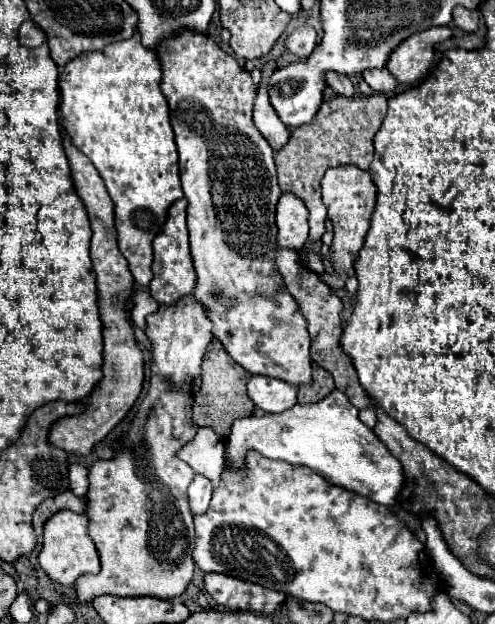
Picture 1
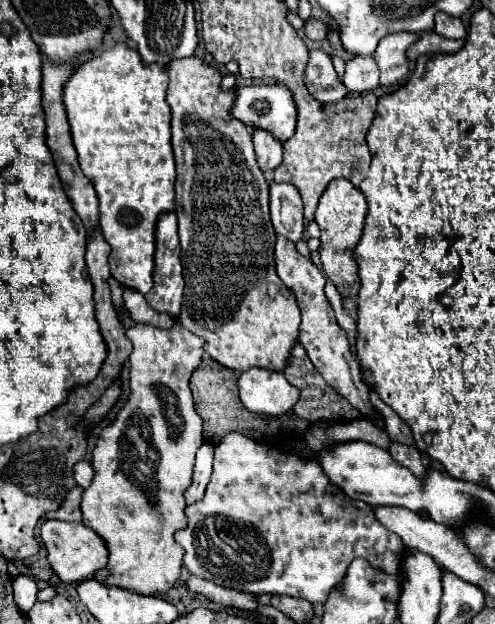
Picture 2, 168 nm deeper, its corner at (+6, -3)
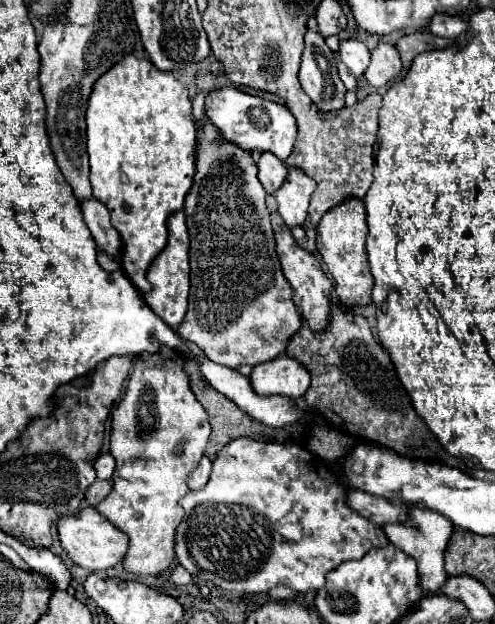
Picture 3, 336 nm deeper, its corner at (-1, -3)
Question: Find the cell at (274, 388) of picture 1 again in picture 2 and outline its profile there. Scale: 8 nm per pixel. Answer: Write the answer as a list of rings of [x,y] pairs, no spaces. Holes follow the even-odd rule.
[[[248,369],[240,375],[238,379],[238,389],[240,389],[240,401],[244,403],[244,407],[252,413],[266,413],[272,417],[280,417],[286,415],[294,403],[298,401],[300,391],[296,391],[296,387],[292,387],[286,379],[284,373],[276,373],[276,371],[266,371],[266,369]]]

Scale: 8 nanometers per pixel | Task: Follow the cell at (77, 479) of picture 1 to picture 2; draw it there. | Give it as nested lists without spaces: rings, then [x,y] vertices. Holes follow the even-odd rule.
[[[78,461],[74,465],[74,481],[82,489],[86,489],[90,485],[90,481],[92,481],[92,465],[88,461]]]

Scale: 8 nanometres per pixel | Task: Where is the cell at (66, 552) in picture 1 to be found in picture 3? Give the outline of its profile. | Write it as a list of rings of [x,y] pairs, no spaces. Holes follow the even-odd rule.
[[[85,507],[79,509],[77,515],[67,515],[59,519],[57,527],[59,527],[61,545],[69,553],[73,563],[89,571],[105,571],[115,567],[117,563],[123,561],[129,547],[129,537],[121,529],[115,529],[115,525],[109,523],[109,519],[103,517],[95,507]]]

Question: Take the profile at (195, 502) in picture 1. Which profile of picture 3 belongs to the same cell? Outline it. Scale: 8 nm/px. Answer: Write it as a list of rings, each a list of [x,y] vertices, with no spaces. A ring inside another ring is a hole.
[[[203,457],[199,461],[199,465],[189,473],[189,479],[187,479],[189,489],[195,489],[197,491],[199,487],[203,487],[207,483],[207,479],[209,479],[209,473],[211,473],[211,459]]]

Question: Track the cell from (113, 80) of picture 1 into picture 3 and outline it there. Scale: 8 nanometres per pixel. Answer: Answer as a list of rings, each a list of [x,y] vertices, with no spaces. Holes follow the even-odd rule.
[[[129,55],[119,61],[107,75],[99,77],[95,91],[91,93],[87,107],[87,153],[91,161],[89,181],[93,195],[103,201],[111,213],[111,223],[119,231],[125,251],[121,269],[131,279],[131,283],[147,293],[151,289],[145,279],[145,271],[155,259],[155,255],[167,243],[167,217],[179,211],[185,203],[185,195],[193,185],[195,175],[195,121],[191,119],[191,99],[183,83],[179,83],[171,71],[159,71],[147,59],[137,59]]]

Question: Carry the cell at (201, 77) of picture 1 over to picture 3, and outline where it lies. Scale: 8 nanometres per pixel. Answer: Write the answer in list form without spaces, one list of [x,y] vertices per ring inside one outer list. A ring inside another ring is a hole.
[[[207,121],[207,151],[203,151],[203,159],[199,159],[197,153],[195,181],[185,199],[187,227],[191,235],[191,293],[187,315],[177,333],[183,341],[195,343],[207,359],[233,369],[241,365],[259,365],[281,355],[283,347],[287,347],[287,339],[301,323],[301,313],[291,299],[291,287],[283,277],[275,255],[275,237],[265,197],[267,193],[257,179],[253,157],[235,151],[235,147],[219,147],[215,129]]]

